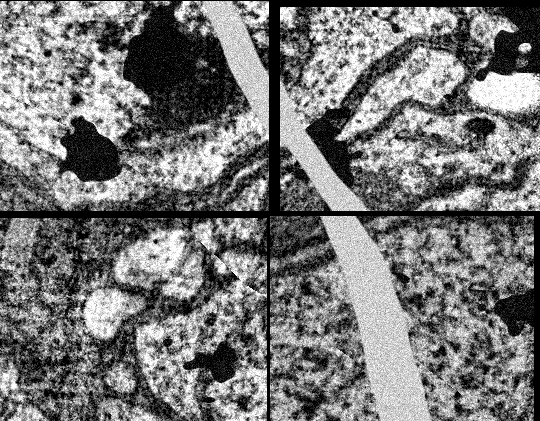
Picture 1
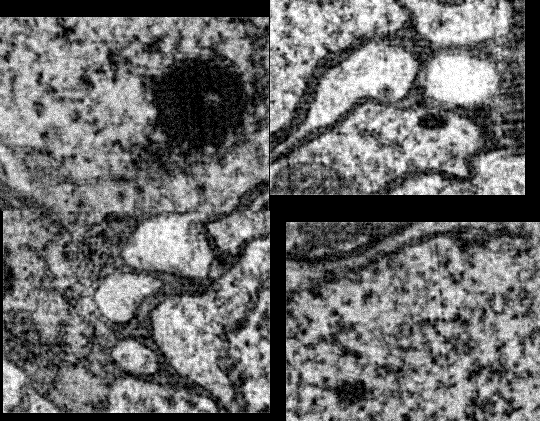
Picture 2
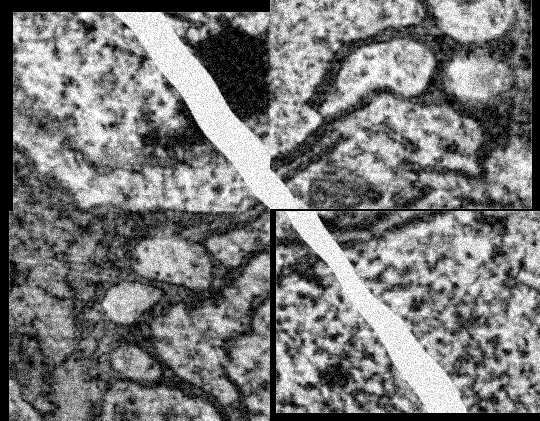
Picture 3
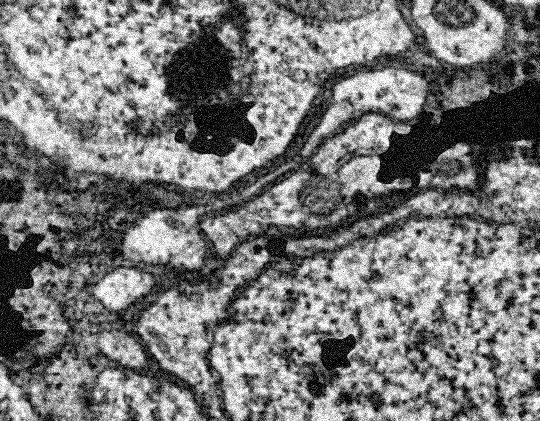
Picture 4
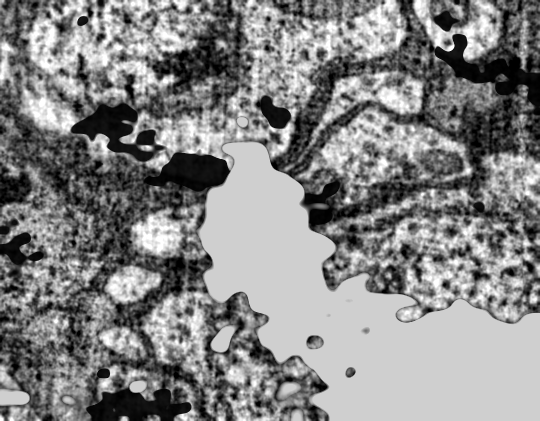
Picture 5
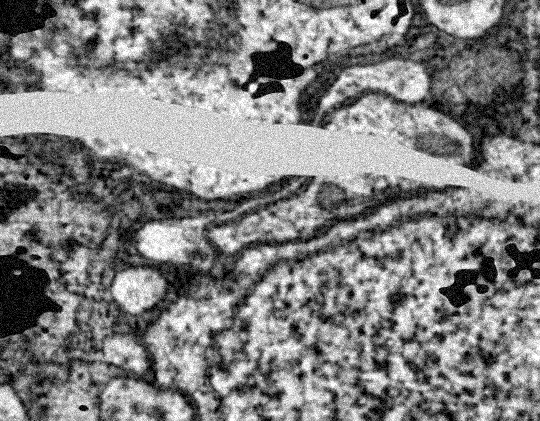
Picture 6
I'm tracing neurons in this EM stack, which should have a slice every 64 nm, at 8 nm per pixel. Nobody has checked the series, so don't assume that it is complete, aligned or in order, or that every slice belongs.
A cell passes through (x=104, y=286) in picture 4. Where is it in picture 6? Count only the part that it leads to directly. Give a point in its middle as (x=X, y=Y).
(x=137, y=290)

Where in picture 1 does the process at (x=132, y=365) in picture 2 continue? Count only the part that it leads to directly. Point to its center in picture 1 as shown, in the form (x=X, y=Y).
(x=119, y=377)

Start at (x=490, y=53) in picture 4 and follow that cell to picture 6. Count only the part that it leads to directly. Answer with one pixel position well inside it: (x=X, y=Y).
(x=466, y=3)

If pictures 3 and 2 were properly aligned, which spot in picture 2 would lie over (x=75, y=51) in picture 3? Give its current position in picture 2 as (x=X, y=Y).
(x=52, y=58)

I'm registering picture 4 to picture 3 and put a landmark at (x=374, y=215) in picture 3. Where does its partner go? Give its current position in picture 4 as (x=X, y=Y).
(x=345, y=227)

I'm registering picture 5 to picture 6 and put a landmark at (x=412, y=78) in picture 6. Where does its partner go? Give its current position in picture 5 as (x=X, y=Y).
(x=404, y=94)

